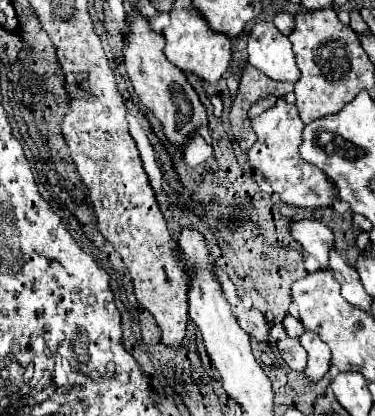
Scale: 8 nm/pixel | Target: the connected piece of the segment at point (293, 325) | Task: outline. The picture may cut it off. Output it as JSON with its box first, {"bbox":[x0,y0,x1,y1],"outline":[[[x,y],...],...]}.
{"bbox":[282,316,304,338],"outline":[[[286,316],[286,320],[282,322],[282,326],[286,328],[286,334],[290,338],[300,338],[302,332],[304,332],[304,326],[300,324],[300,320],[296,320],[294,316]]]}

